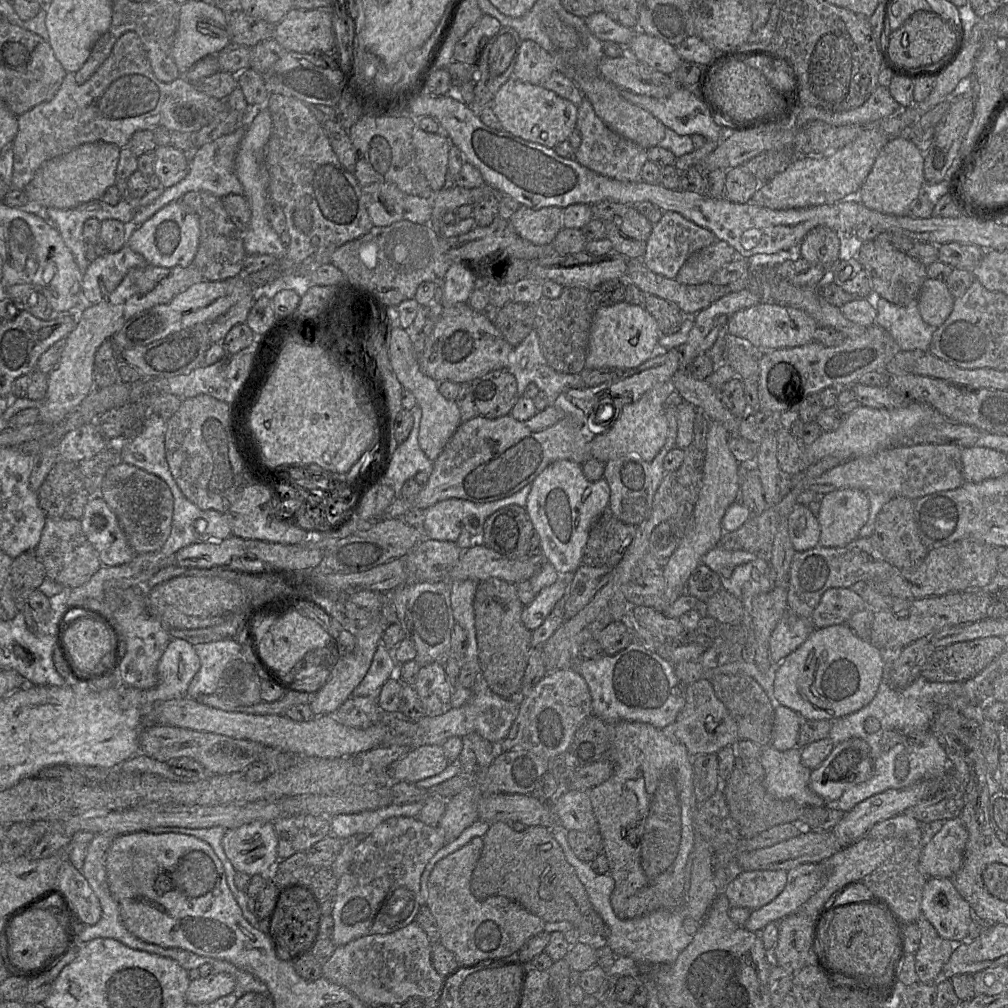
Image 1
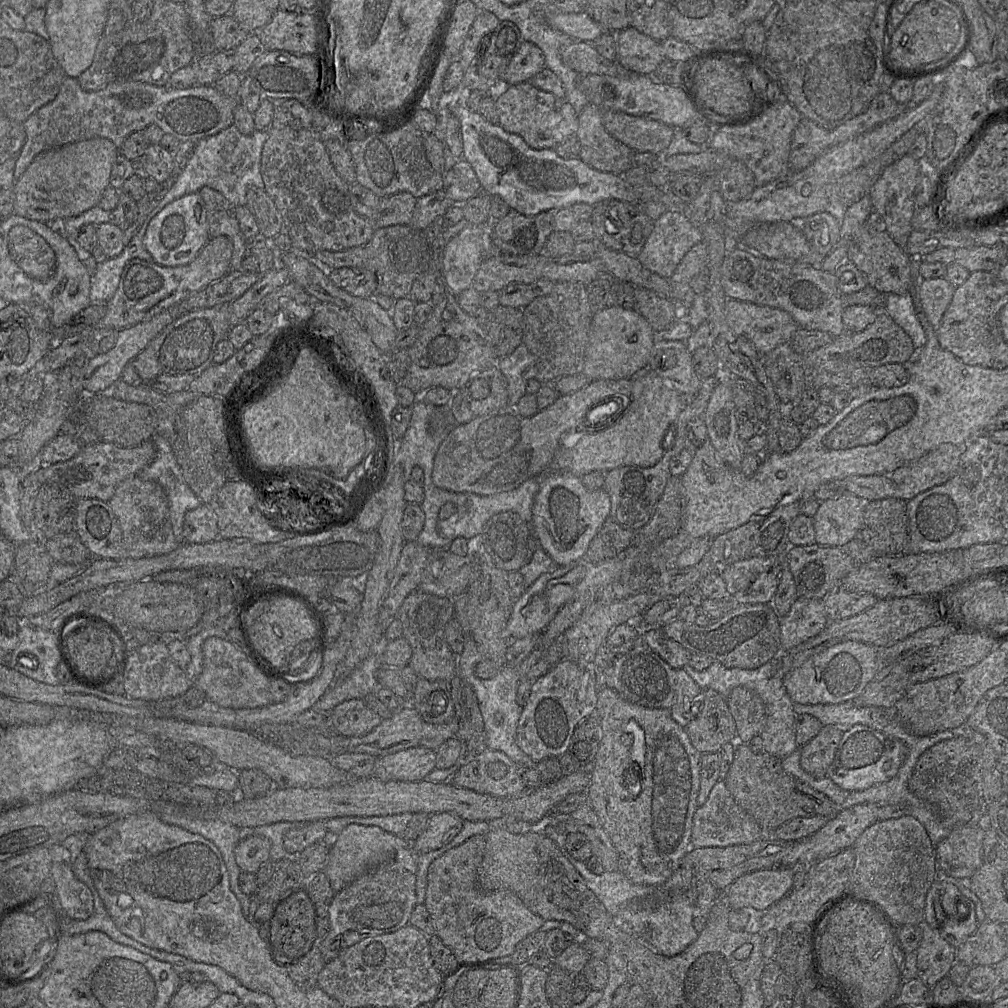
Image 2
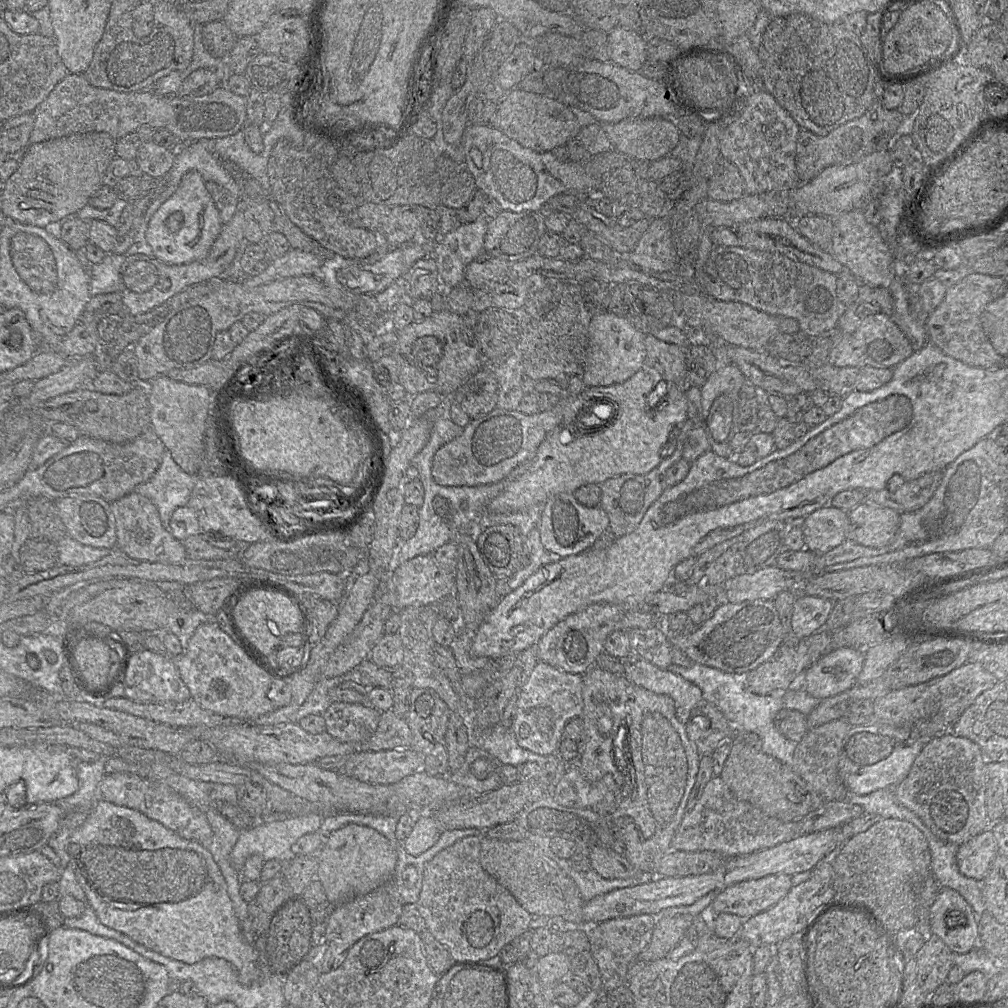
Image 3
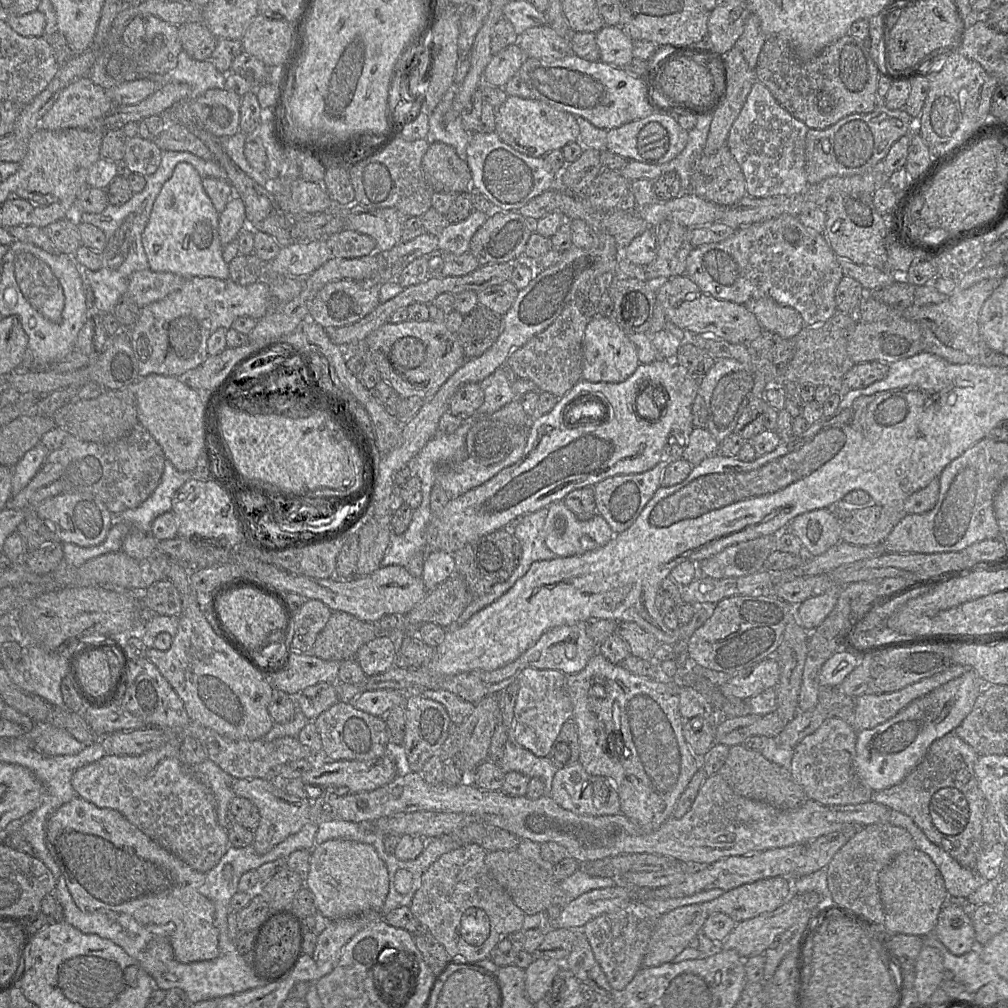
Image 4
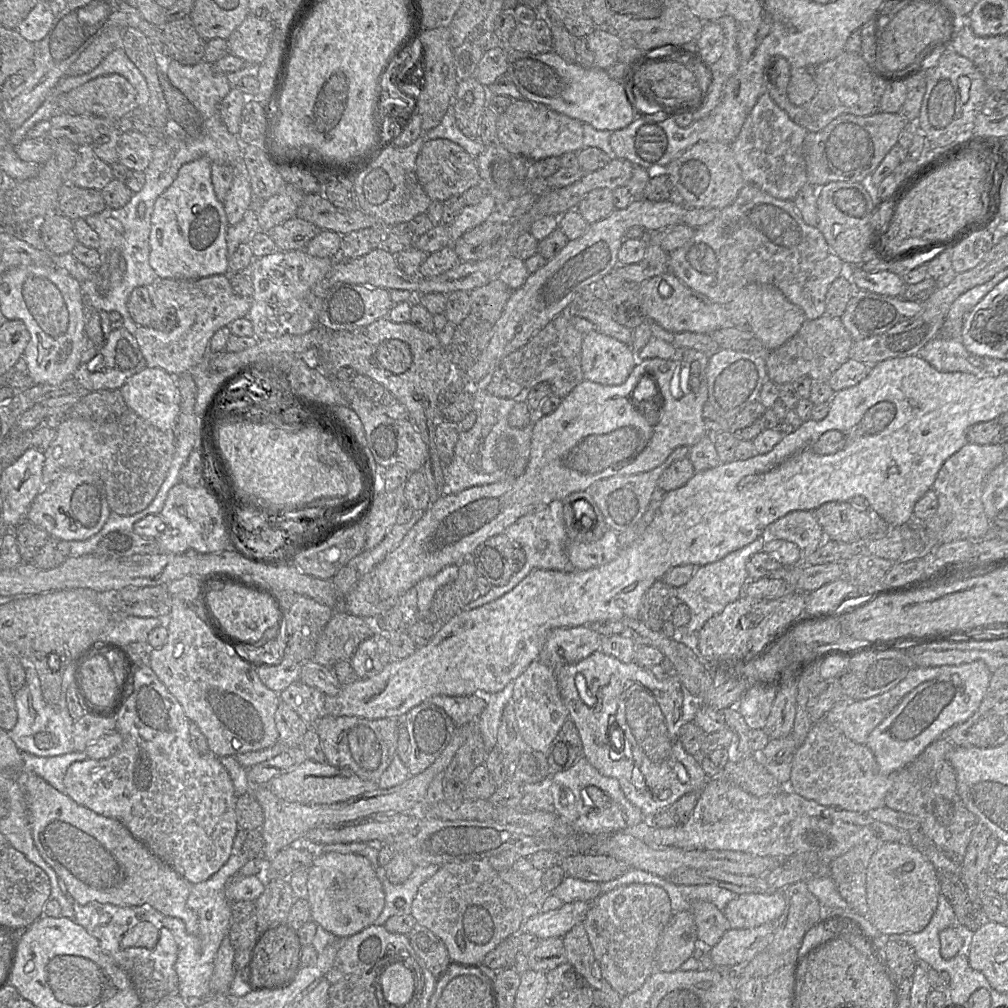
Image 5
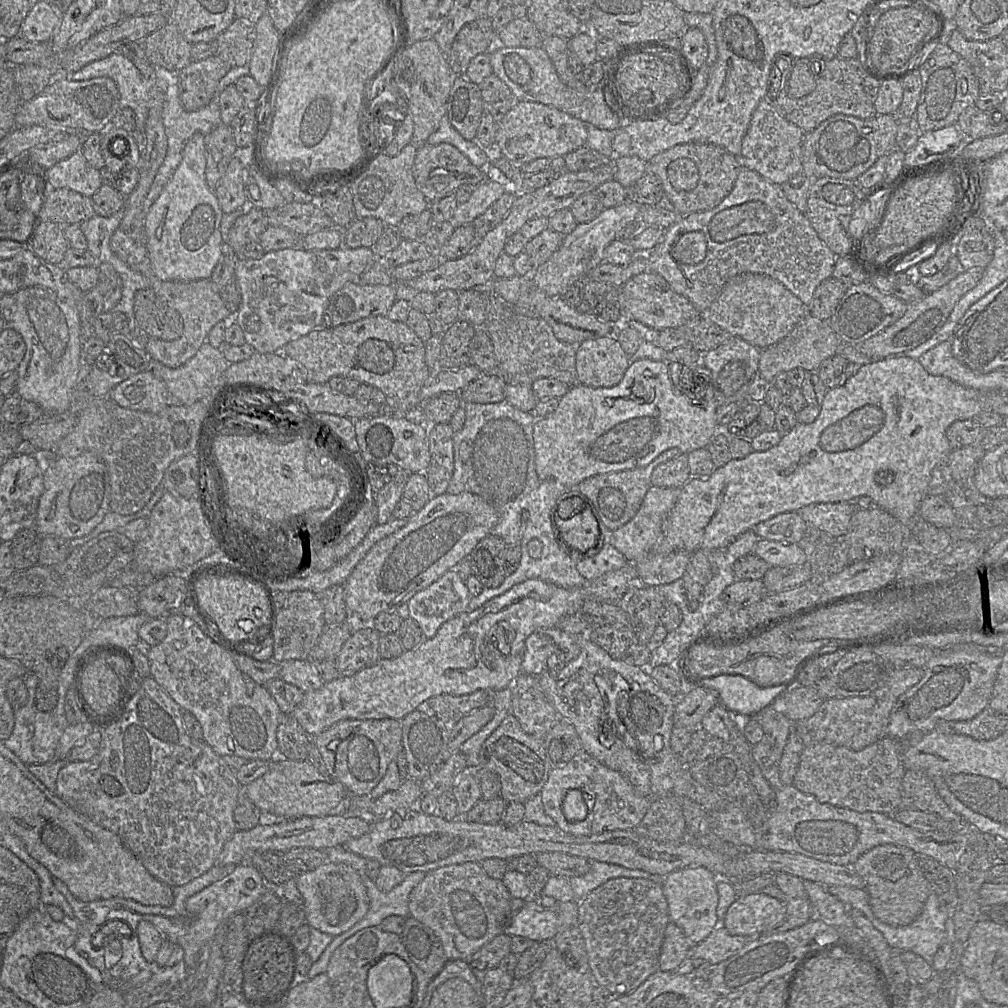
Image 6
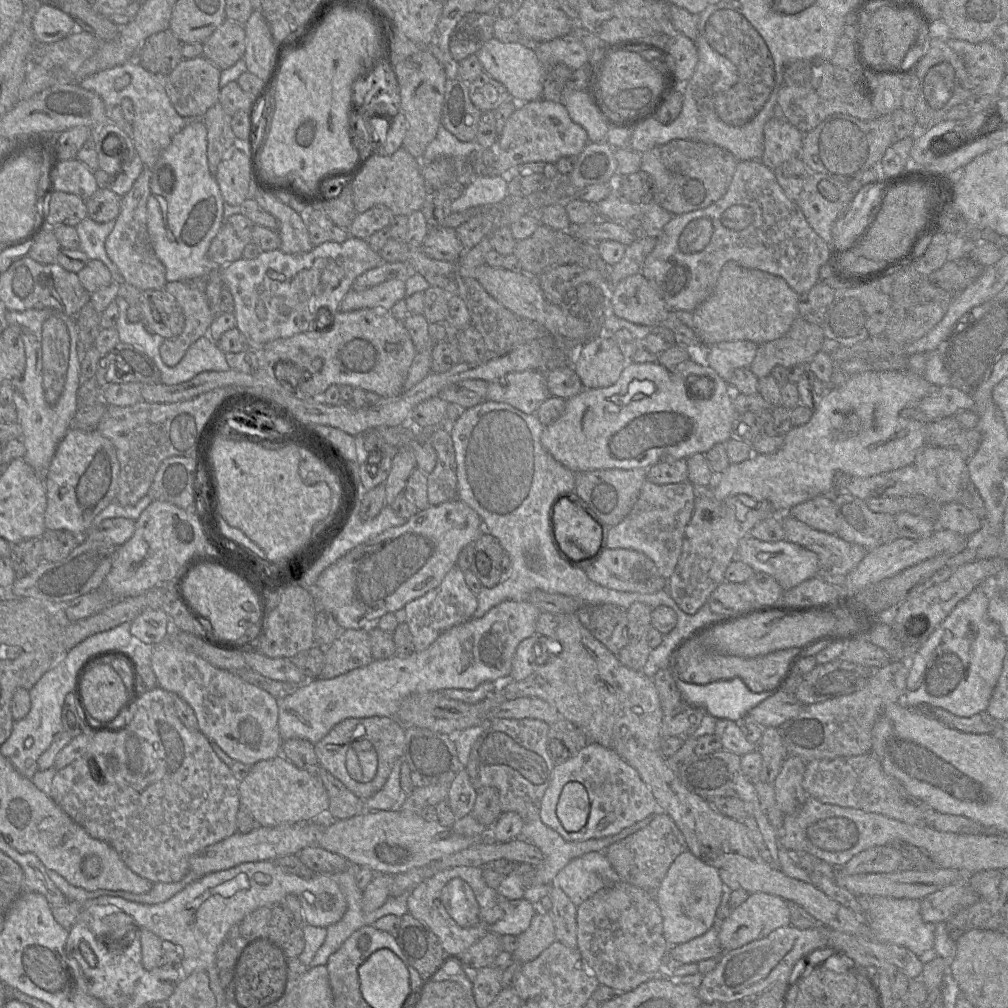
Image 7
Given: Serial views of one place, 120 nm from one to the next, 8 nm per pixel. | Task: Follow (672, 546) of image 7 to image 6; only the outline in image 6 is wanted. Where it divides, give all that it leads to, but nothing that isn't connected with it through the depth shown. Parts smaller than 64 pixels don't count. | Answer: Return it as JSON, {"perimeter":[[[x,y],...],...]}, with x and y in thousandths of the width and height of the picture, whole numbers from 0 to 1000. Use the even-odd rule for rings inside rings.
{"perimeter":[[[646,482],[631,511],[606,529],[604,538],[620,552],[624,559],[630,561],[635,578],[638,580],[659,580],[676,574],[684,559],[686,550],[680,546],[671,546],[664,550],[649,547],[649,541],[657,529],[658,517],[670,501],[675,485]]]}

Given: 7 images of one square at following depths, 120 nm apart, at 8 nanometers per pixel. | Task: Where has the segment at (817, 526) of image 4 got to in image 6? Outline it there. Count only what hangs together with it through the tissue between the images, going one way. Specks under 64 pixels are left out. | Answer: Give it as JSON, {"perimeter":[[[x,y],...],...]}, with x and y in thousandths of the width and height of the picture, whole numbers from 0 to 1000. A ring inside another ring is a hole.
{"perimeter":[[[780,508],[751,520],[747,526],[755,535],[792,540],[802,524],[791,508]]]}

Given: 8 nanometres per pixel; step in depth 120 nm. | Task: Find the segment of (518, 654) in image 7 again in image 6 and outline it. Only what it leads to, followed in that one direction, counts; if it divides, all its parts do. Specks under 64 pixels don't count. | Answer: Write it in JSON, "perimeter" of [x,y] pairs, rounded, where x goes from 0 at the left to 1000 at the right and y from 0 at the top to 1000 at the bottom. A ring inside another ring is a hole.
{"perimeter":[[[553,622],[538,623],[521,635],[521,649],[517,668],[535,671],[539,666],[548,665],[545,651],[551,649],[556,658],[551,665],[557,665],[575,649],[575,633],[581,630],[567,630]]]}

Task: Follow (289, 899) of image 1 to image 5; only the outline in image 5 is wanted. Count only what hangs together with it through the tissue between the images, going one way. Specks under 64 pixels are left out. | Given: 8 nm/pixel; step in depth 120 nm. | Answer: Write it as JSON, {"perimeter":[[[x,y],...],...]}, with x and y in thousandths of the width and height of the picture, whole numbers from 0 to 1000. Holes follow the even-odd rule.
{"perimeter":[[[283,915],[264,922],[255,932],[250,944],[247,959],[246,978],[248,981],[275,981],[283,979],[283,975],[291,967],[295,958],[300,938],[295,923]]]}

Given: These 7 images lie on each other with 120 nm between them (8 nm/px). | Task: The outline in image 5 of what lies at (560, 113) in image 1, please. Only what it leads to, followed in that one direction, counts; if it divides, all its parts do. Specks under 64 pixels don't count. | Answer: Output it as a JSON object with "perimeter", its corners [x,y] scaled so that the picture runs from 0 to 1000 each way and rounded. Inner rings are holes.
{"perimeter":[[[522,98],[509,99],[493,117],[493,141],[507,153],[530,161],[544,156],[556,156],[563,151],[573,152],[578,147],[578,126],[571,118],[545,106]]]}

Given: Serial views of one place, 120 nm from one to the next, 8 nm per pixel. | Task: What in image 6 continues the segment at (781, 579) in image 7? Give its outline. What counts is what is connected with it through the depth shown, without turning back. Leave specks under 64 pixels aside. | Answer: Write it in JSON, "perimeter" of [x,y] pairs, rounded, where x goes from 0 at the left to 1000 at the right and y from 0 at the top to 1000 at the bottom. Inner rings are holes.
{"perimeter":[[[755,535],[746,547],[764,563],[778,563],[784,561],[798,561],[801,553],[792,540]]]}

